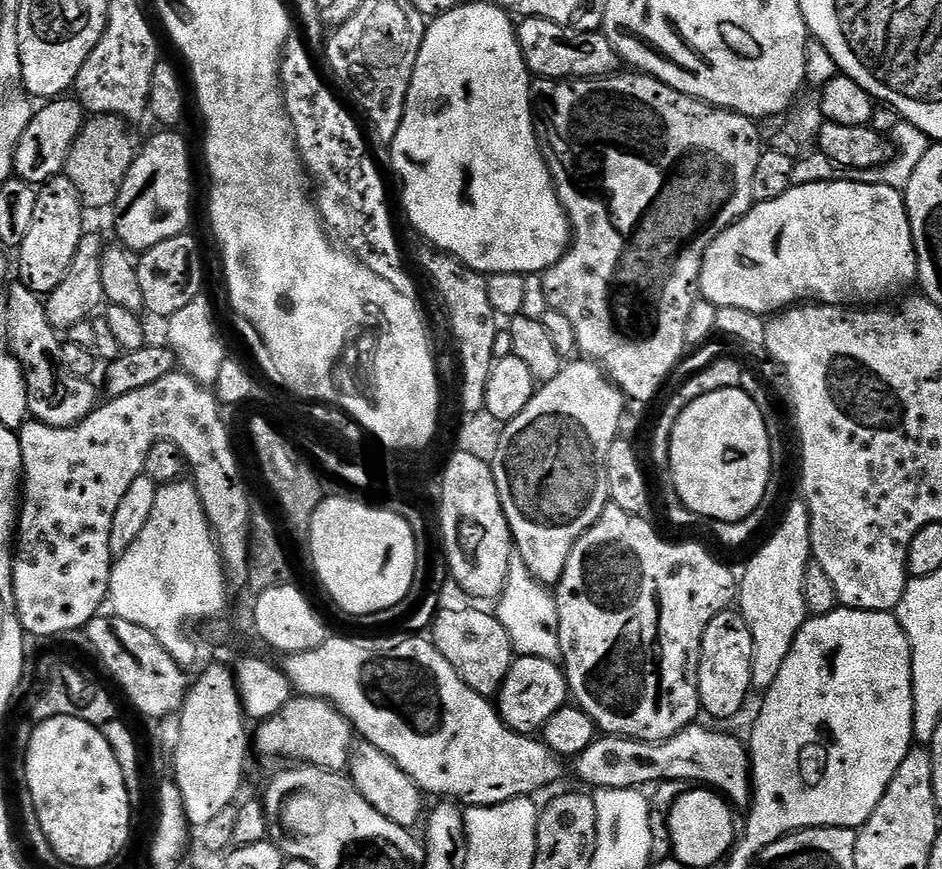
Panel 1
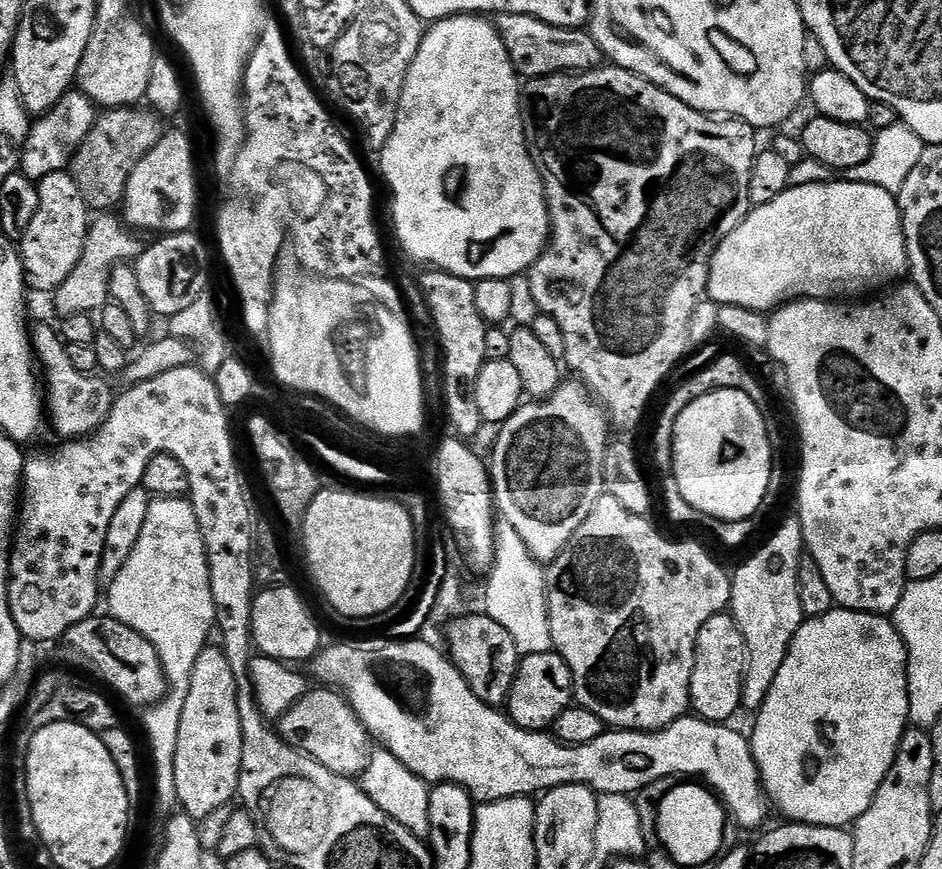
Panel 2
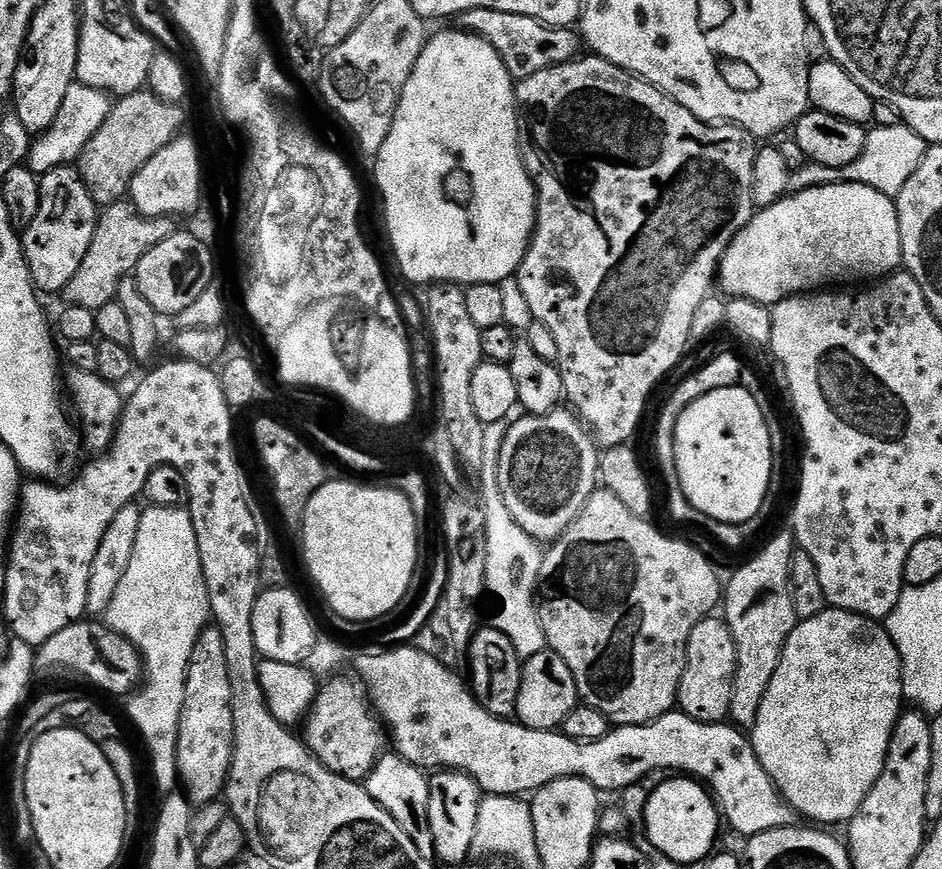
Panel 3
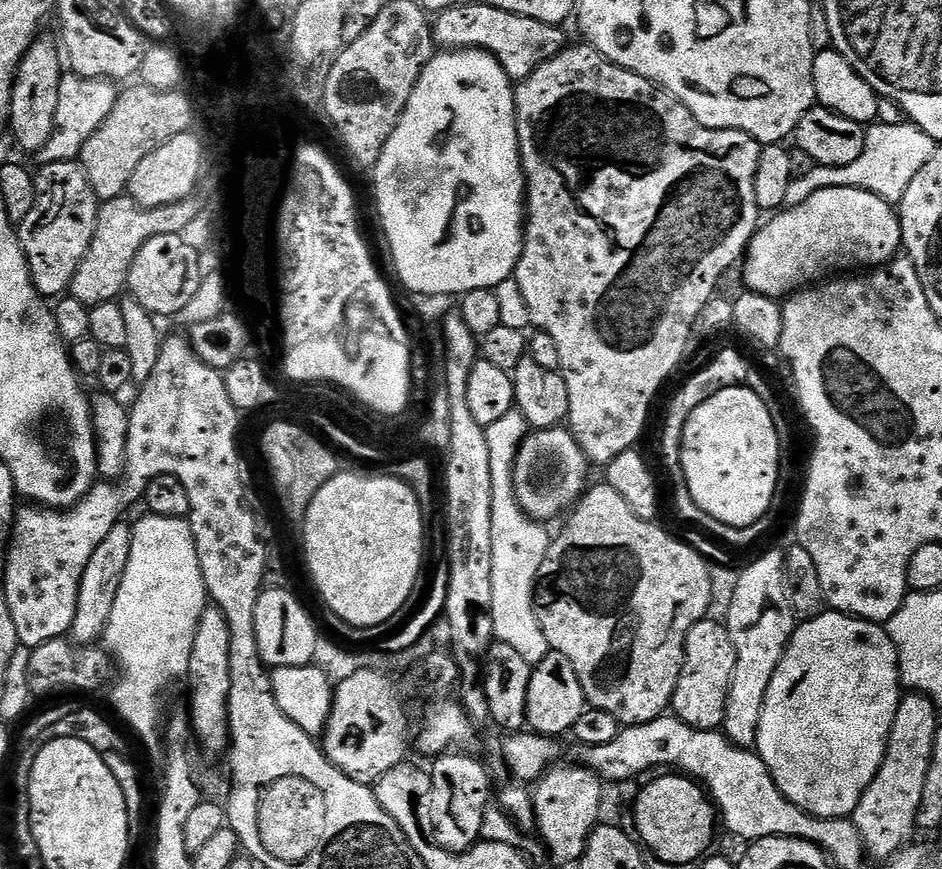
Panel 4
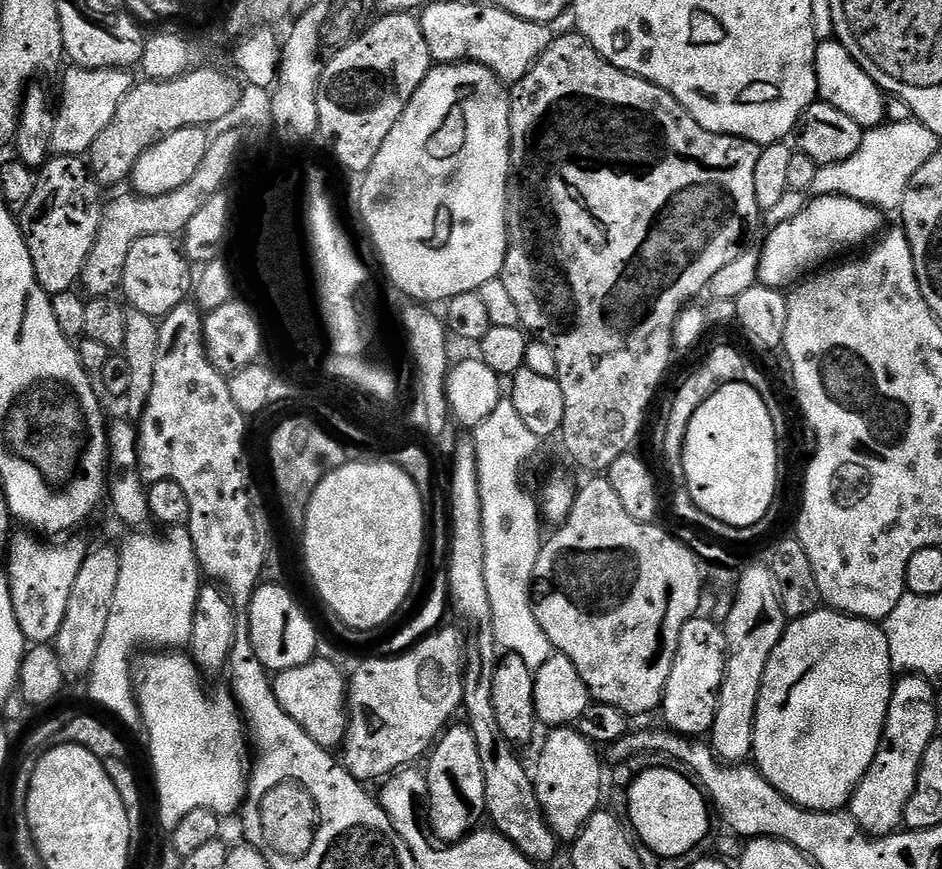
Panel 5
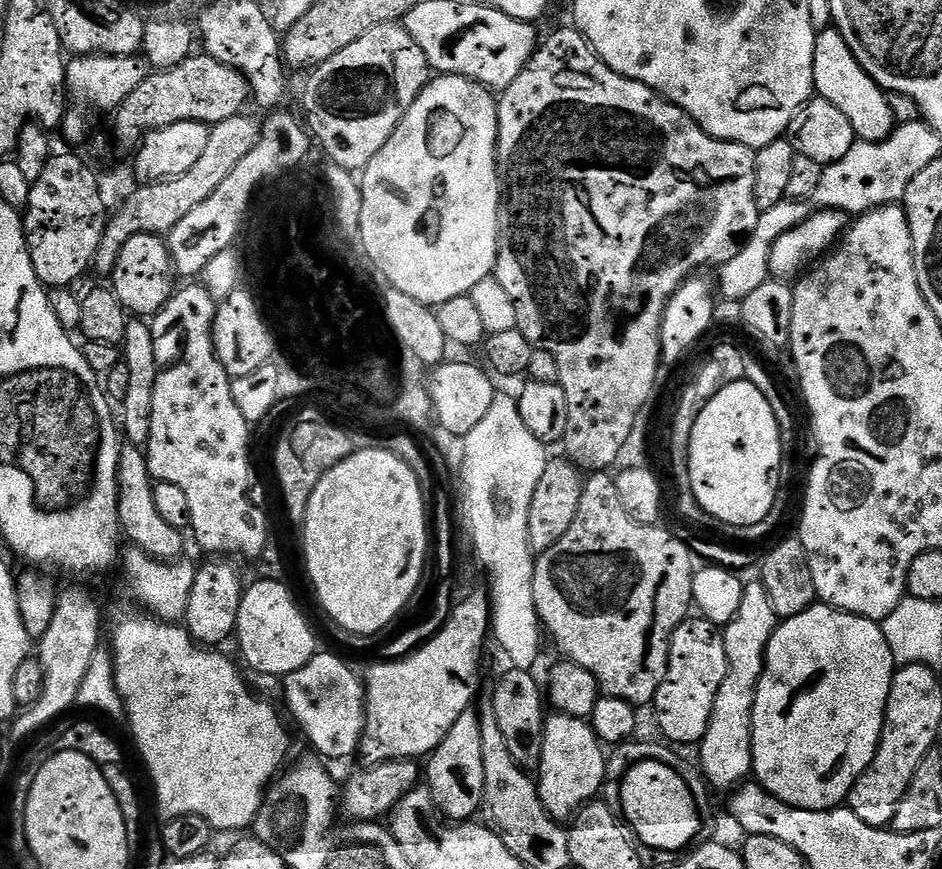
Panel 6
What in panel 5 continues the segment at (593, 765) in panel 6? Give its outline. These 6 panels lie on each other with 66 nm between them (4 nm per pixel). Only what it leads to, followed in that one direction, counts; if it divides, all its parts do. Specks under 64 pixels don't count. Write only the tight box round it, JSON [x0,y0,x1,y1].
[533,727,606,842]

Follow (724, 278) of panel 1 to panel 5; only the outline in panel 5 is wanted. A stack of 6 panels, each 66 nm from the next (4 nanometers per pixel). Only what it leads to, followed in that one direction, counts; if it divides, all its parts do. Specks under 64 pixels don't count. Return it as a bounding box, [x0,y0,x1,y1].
[759,196,885,290]

